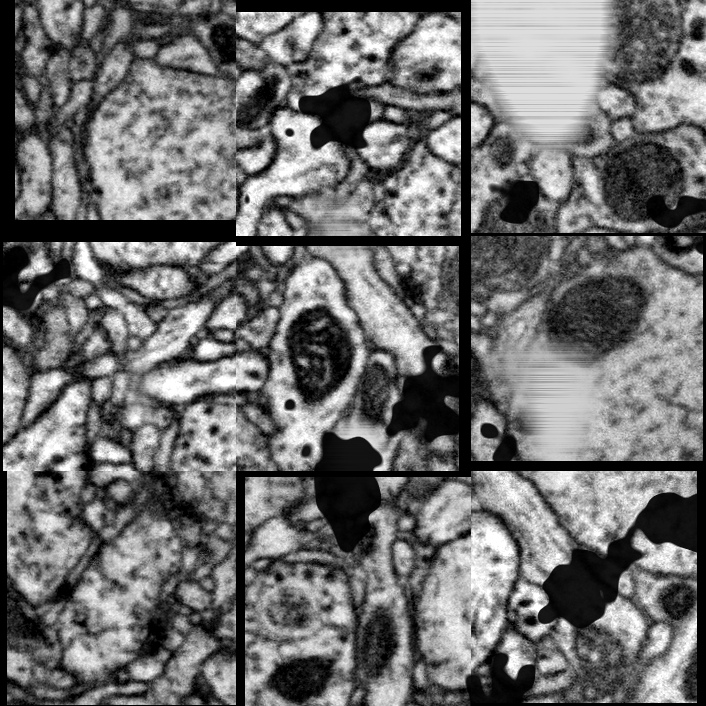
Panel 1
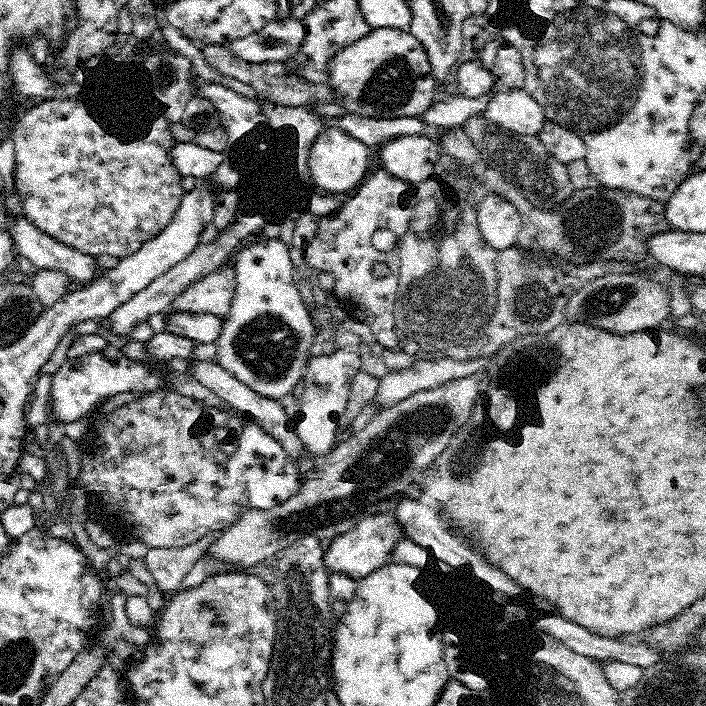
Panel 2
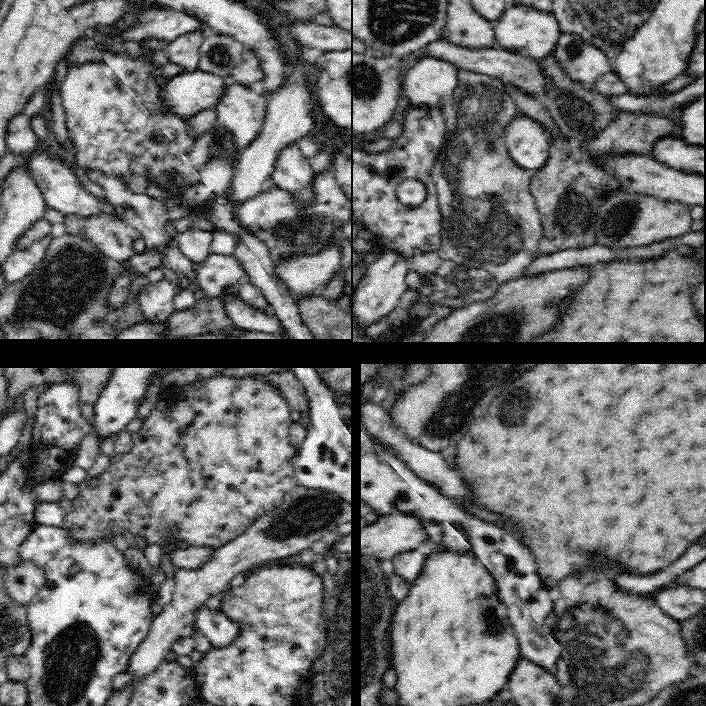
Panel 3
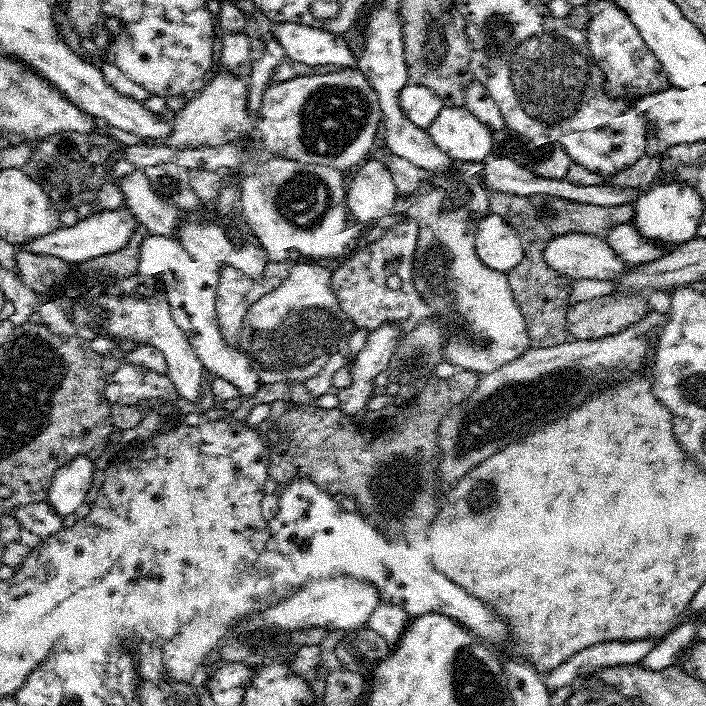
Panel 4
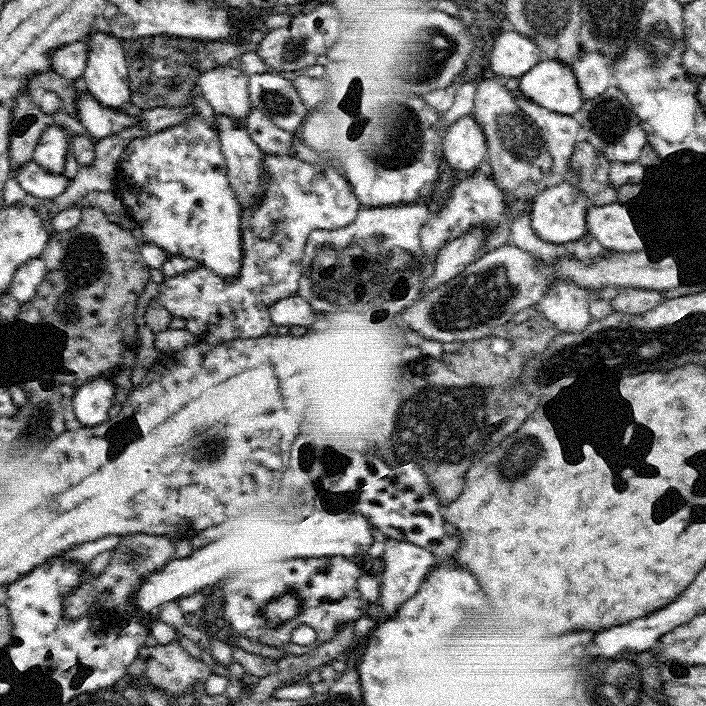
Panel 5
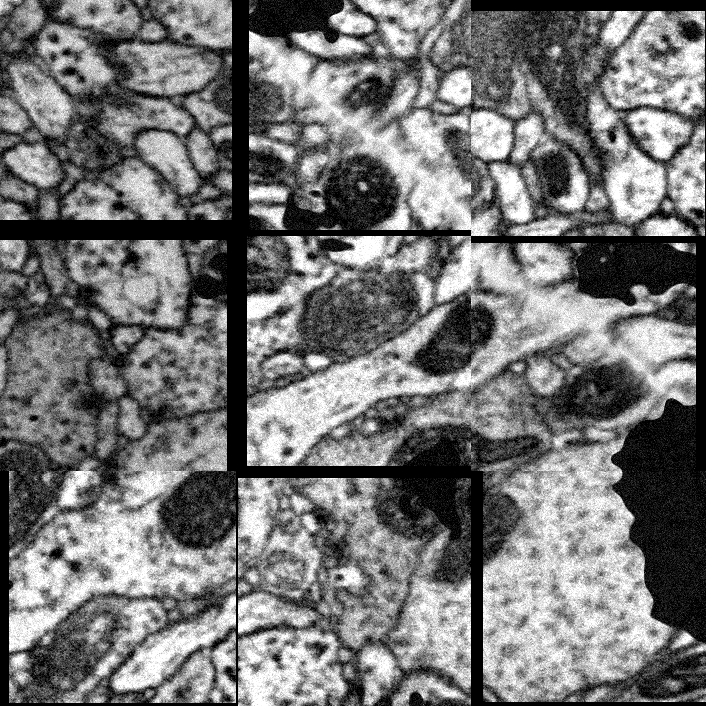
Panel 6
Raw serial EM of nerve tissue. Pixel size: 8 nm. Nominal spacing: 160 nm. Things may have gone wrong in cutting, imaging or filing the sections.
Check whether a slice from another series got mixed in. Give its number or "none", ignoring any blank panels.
none

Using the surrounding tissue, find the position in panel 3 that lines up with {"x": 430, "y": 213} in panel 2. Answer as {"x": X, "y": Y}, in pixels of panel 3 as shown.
{"x": 460, "y": 136}

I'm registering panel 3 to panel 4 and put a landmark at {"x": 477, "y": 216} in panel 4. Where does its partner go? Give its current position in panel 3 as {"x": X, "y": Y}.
{"x": 508, "y": 118}

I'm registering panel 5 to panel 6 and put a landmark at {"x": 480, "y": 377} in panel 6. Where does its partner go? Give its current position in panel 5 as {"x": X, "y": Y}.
{"x": 515, "y": 323}

